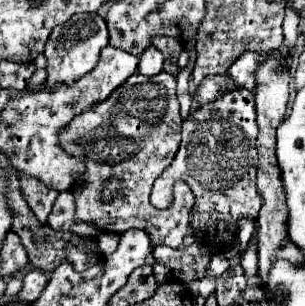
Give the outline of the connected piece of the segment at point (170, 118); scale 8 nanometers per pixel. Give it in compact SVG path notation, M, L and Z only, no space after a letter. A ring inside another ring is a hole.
M136 72L124 84L120 84L120 88L116 88L112 96L108 96L108 100L102 100L100 104L92 104L88 112L74 116L68 128L60 130L58 144L64 148L64 152L76 156L78 160L84 160L86 164L86 172L82 174L82 198L76 198L76 222L94 224L102 232L126 232L128 228L140 228L146 230L156 244L180 248L188 232L190 210L194 206L194 194L188 188L188 184L178 182L178 186L174 186L174 200L170 208L160 210L150 204L150 192L154 180L168 168L168 164L172 164L178 152L180 126L182 126L182 118L176 100L176 78L170 76L168 72L160 72L158 76L150 76L150 78ZM110 176L118 178L122 188L110 202L102 202L102 190Z

